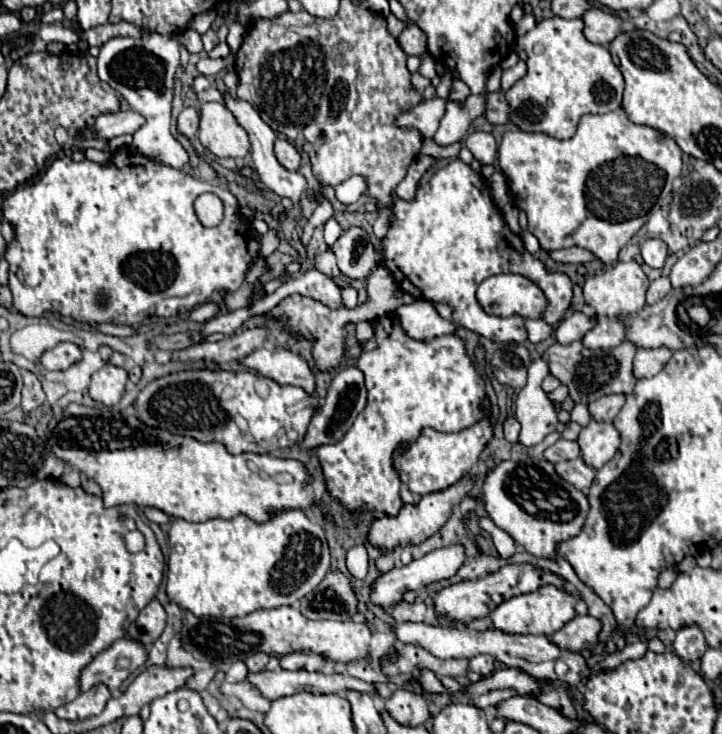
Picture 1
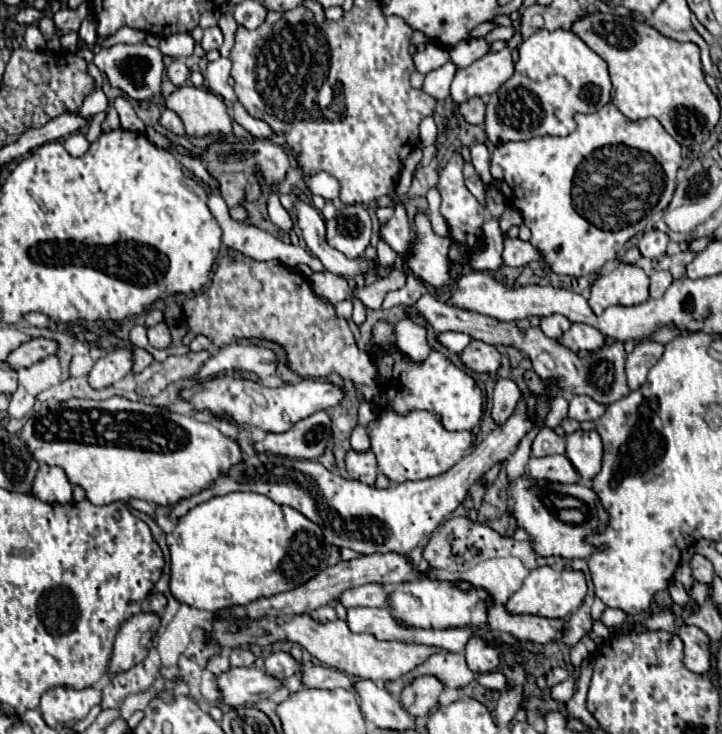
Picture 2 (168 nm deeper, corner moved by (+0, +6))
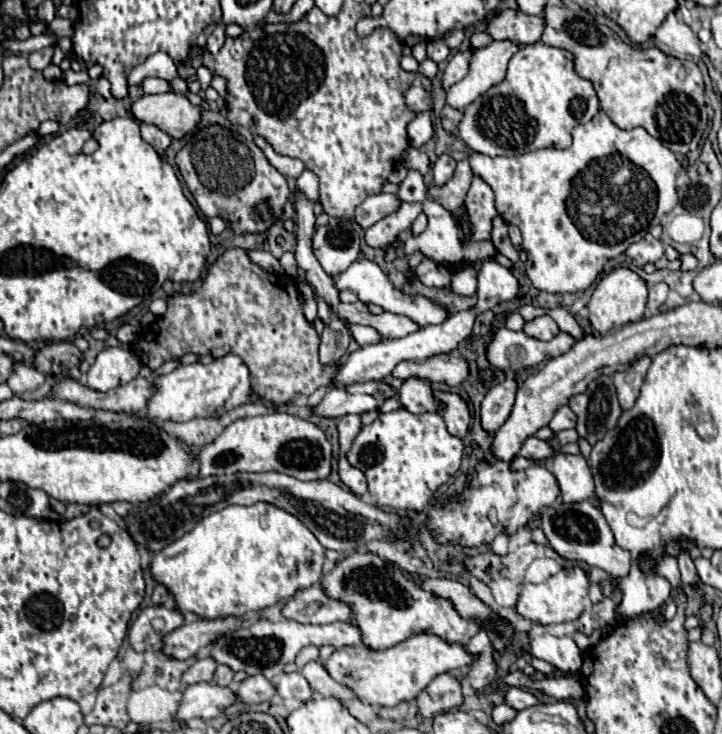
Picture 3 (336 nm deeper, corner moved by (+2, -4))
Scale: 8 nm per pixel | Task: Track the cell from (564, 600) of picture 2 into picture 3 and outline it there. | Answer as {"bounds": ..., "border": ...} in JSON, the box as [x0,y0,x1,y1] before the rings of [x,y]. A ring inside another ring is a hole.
{"bounds":[517,566,589,626],"border":[[[581,566],[563,568],[561,572],[557,572],[555,576],[547,578],[541,584],[523,584],[523,592],[517,602],[517,612],[523,618],[543,624],[543,626],[571,622],[583,614],[583,610],[585,610],[583,600],[587,598],[587,592],[589,592],[589,578],[587,578],[585,570]]]}

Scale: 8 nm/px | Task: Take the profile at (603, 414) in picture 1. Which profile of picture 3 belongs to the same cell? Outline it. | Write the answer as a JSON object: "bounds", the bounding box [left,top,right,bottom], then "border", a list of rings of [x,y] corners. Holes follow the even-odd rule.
{"bounds":[549,406,575,432],"border":[[[561,406],[561,408],[555,412],[553,420],[549,422],[549,428],[551,428],[553,432],[561,432],[561,430],[565,430],[565,428],[575,428],[575,414],[571,412],[571,408],[569,408],[569,406]]]}

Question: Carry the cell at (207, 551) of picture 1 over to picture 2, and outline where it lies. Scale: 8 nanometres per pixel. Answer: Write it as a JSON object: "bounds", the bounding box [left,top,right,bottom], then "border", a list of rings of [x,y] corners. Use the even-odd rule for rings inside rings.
{"bounds":[167,492,327,612],"border":[[[231,492],[213,496],[211,500],[191,508],[177,520],[173,532],[167,534],[171,550],[171,594],[175,600],[199,610],[219,612],[231,606],[247,606],[259,598],[269,598],[303,582],[309,582],[327,568],[327,552],[323,548],[321,528],[289,506],[275,504],[271,498],[255,492]]]}

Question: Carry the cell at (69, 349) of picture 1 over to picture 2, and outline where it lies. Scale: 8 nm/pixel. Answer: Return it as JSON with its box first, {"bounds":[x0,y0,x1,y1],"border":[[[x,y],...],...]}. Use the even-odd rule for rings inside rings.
{"bounds":[7,338,59,368],"border":[[[33,338],[25,344],[21,344],[17,350],[13,350],[7,358],[7,364],[13,368],[21,366],[33,366],[35,362],[41,362],[43,358],[57,354],[59,344],[51,338]]]}

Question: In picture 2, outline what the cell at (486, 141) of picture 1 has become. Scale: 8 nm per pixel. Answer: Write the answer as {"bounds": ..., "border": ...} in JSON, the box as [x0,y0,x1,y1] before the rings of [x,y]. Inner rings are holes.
{"bounds":[471,142,493,184],"border":[[[477,142],[471,146],[471,164],[475,166],[475,170],[479,172],[483,184],[489,184],[493,178],[491,178],[491,172],[489,172],[489,150],[483,142]]]}

